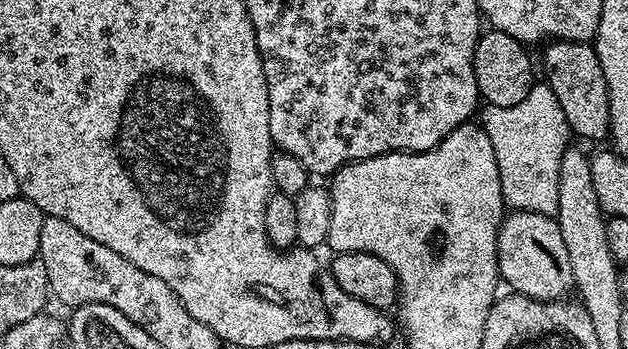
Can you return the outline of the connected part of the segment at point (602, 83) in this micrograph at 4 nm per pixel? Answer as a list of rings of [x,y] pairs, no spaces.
[[[549,40],[544,49],[544,77],[543,80],[554,91],[558,104],[562,106],[562,115],[566,115],[566,123],[573,134],[585,137],[588,141],[600,141],[609,136],[608,128],[608,88],[606,79],[602,75],[602,67],[596,58],[595,48],[583,41]]]

